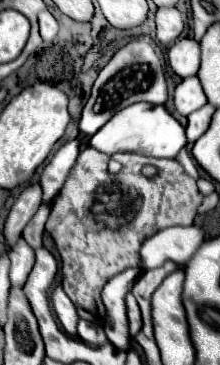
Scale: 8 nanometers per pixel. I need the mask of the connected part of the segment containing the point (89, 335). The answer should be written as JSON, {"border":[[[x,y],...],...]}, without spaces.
{"border":[[[79,320],[79,324],[77,324],[77,336],[83,342],[93,344],[93,346],[101,346],[101,344],[107,342],[107,336],[105,336],[103,328],[101,326],[95,326],[95,324],[87,322],[87,320]]]}

